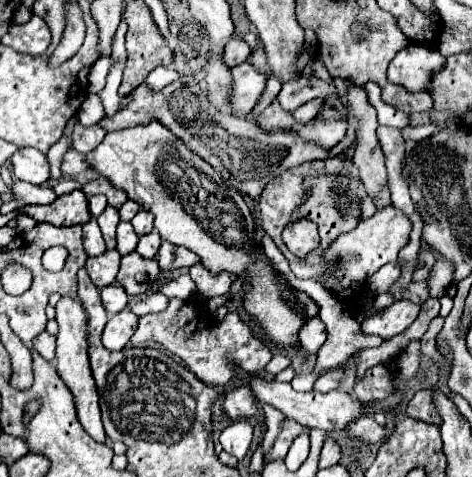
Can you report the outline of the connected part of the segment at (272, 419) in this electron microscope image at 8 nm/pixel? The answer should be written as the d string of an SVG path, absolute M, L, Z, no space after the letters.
M264 404L262 408L264 408L264 416L266 416L266 426L268 426L266 438L264 438L264 452L268 452L272 442L274 442L274 438L278 436L278 430L280 430L280 424L282 424L284 416L282 416L282 412L274 410L270 404Z

